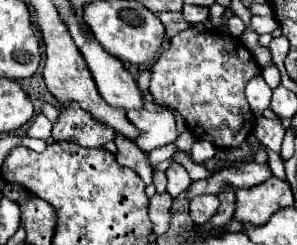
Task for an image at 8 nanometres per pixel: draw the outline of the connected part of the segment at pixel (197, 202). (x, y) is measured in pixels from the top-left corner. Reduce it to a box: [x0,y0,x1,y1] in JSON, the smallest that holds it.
[188,194,218,226]

